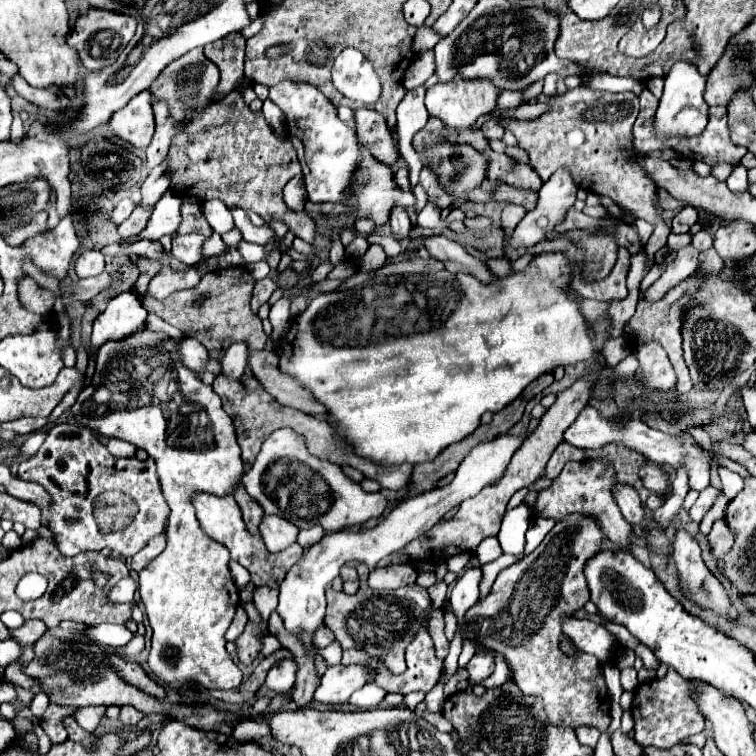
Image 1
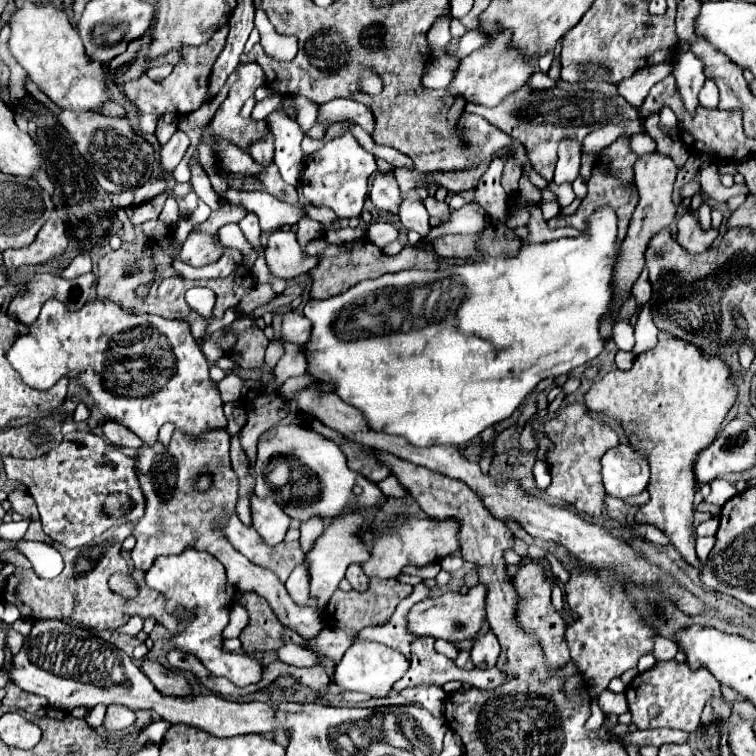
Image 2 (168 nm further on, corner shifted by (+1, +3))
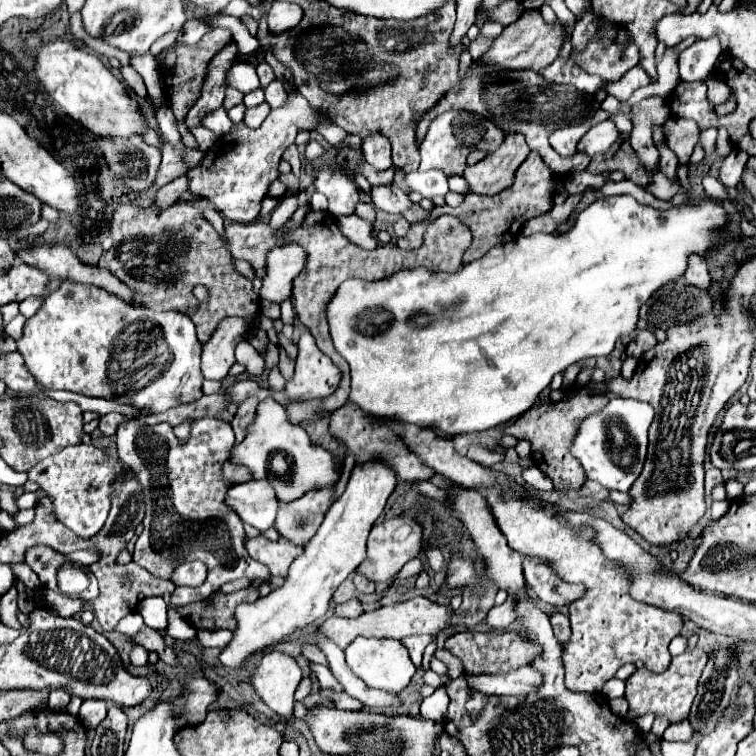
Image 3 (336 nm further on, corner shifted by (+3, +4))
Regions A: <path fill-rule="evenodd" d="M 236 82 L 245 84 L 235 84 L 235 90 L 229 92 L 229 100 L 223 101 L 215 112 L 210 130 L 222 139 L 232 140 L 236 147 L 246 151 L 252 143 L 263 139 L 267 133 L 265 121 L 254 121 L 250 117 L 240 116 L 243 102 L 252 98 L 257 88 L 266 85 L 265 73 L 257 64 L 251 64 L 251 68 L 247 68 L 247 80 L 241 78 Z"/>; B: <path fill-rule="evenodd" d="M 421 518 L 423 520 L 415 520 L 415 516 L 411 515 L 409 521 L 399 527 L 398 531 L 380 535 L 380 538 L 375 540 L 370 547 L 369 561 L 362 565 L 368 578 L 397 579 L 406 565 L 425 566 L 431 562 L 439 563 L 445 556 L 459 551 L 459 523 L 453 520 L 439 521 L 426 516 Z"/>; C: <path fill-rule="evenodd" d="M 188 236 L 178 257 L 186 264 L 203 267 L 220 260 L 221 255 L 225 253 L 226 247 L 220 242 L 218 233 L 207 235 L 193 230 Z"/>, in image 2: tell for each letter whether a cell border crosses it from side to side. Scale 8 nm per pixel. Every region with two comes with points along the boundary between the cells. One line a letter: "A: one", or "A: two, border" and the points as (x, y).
A: one
B: one
C: one

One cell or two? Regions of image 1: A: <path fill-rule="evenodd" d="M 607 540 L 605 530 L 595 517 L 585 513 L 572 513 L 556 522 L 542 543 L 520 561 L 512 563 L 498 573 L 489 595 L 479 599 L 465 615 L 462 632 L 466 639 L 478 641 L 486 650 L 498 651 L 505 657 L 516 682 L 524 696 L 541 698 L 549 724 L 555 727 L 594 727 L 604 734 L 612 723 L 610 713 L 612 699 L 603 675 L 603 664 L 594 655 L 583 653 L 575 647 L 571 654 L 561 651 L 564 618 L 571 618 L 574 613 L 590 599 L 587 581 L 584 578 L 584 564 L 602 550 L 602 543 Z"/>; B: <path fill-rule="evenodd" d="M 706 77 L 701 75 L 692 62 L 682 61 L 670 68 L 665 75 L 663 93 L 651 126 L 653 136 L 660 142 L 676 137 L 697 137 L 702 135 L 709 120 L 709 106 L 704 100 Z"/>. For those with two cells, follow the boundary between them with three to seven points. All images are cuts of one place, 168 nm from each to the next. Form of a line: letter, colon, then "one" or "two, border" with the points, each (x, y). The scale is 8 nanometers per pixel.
A: one
B: one

